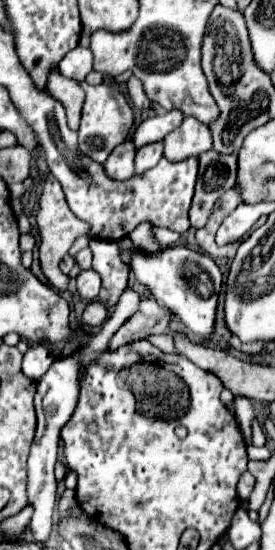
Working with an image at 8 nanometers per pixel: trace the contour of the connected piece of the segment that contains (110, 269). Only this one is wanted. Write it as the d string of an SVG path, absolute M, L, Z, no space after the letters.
M91 240L89 248L93 252L93 270L103 280L103 286L99 292L99 302L113 306L113 304L117 304L121 292L127 286L129 268L121 262L119 248L115 242Z

